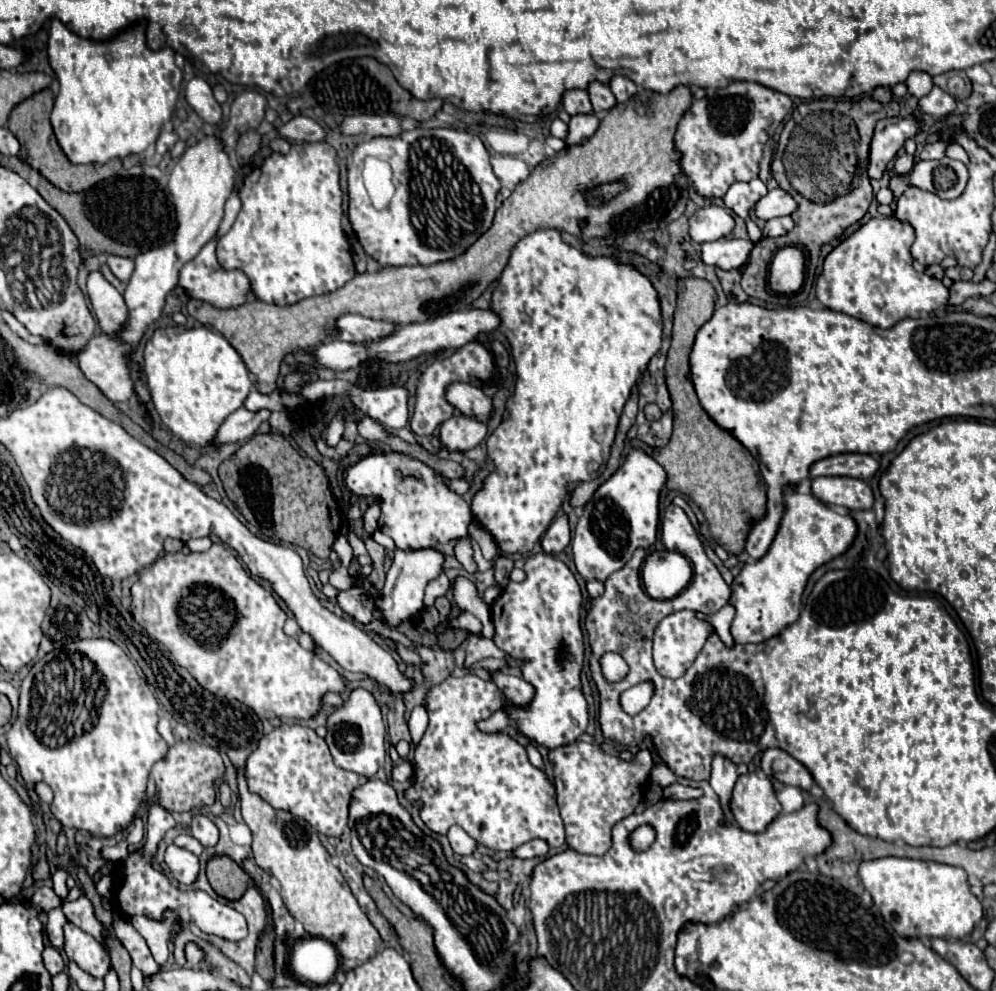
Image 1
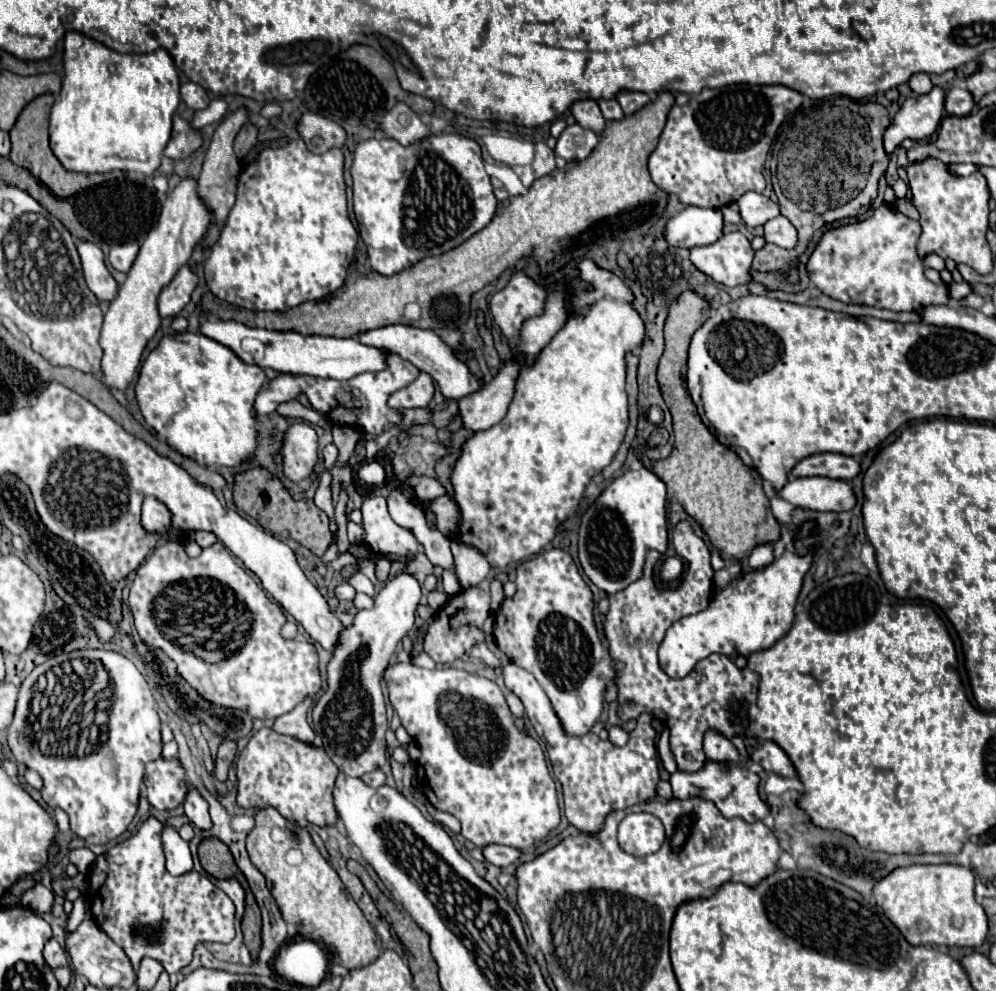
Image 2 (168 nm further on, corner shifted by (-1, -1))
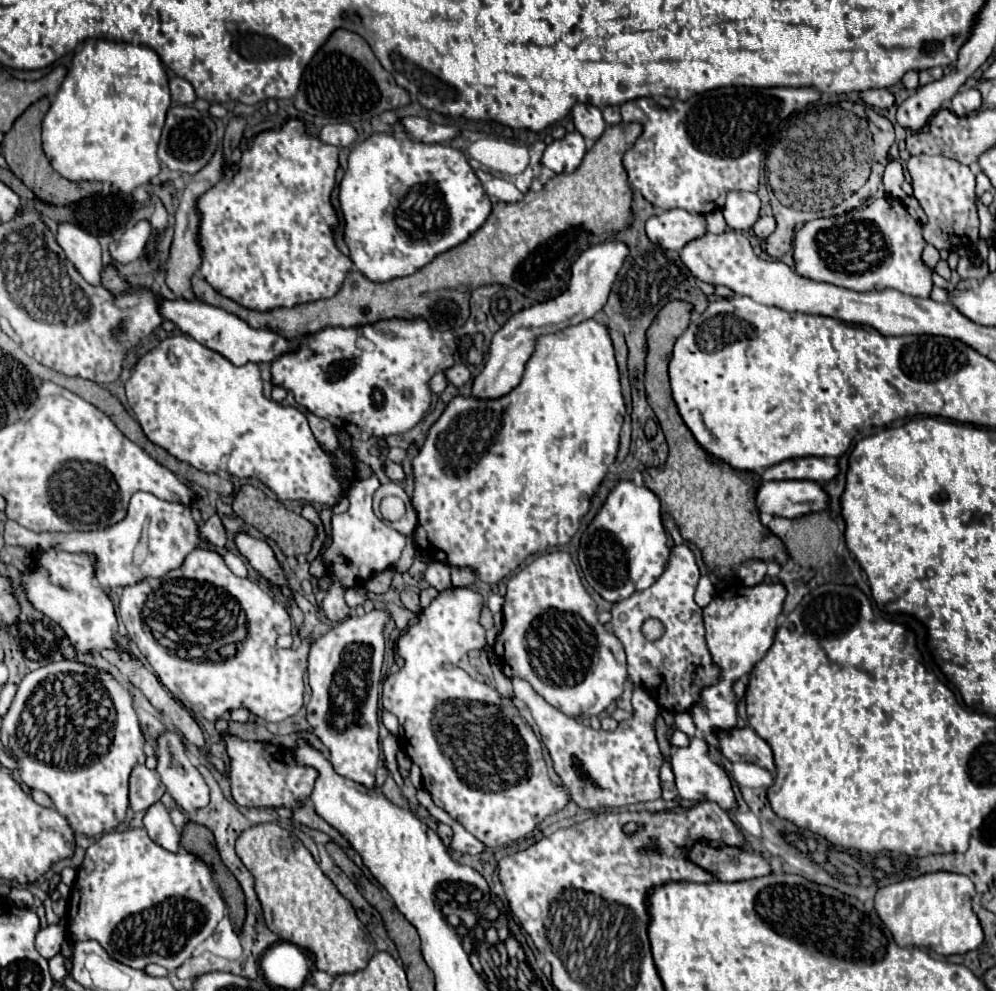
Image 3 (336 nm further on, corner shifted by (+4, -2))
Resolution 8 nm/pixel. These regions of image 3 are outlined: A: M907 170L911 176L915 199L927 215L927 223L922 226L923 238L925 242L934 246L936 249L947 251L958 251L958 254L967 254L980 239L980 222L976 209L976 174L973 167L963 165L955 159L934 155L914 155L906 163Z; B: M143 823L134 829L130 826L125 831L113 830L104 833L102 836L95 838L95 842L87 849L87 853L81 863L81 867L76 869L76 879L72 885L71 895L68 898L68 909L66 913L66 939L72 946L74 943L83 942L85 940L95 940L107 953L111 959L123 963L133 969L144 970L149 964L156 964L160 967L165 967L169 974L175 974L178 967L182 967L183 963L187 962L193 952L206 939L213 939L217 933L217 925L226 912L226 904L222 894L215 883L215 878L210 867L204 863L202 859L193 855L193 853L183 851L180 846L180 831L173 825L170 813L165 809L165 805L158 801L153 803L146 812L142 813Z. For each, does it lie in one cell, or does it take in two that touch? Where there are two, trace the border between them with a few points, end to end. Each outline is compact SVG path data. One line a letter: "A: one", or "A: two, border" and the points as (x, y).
A: one
B: two, border (139, 826), (152, 840), (161, 846), (172, 852), (181, 850)

